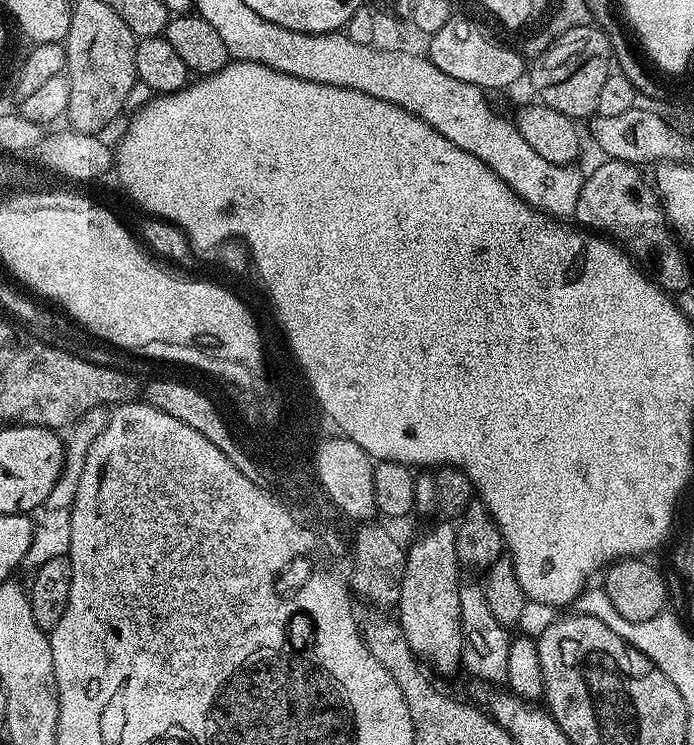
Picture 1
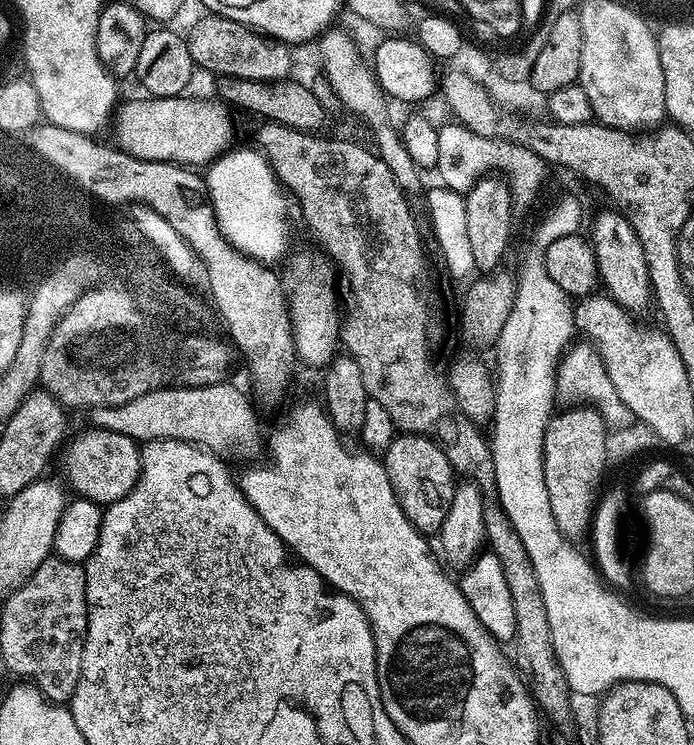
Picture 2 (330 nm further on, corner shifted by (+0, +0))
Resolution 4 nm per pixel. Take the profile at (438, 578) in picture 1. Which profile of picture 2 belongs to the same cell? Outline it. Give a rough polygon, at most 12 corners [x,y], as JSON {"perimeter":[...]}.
{"perimeter":[[400,434],[382,463],[409,522],[439,533],[458,487],[443,447]]}

